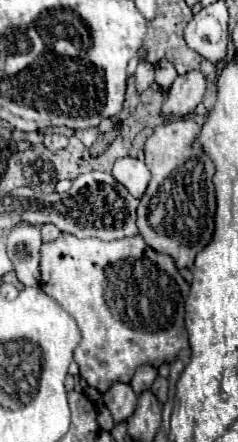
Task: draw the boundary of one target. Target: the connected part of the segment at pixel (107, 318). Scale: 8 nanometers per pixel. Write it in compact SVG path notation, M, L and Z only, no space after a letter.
M60 234L58 240L50 242L50 244L42 244L42 258L40 258L40 286L42 290L52 296L78 324L80 328L80 344L74 348L74 362L80 368L80 376L94 388L98 388L100 392L106 392L112 388L112 384L122 382L122 384L130 384L134 370L142 364L150 364L150 366L162 366L164 362L174 362L178 352L188 348L188 334L186 334L186 326L184 326L184 302L188 298L190 292L190 284L186 286L186 280L180 276L172 256L160 254L156 250L152 250L142 236L132 236L132 238L124 238L124 240L112 240L112 242L104 242L98 238L76 238L76 236L68 236L68 234Z

